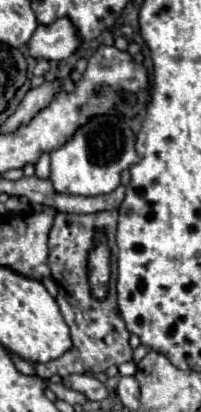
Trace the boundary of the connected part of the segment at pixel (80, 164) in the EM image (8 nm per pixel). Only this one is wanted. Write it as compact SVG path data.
M114 114L92 116L60 148L50 152L50 160L50 180L56 192L80 196L110 194L120 186L120 174L132 164L140 162L140 156L136 154L136 134L130 128L130 118L118 118Z

